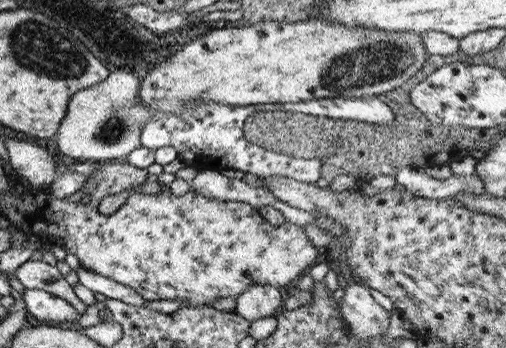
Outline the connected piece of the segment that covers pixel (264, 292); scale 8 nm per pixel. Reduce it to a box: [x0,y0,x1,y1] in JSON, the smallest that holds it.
[236,285,286,322]

